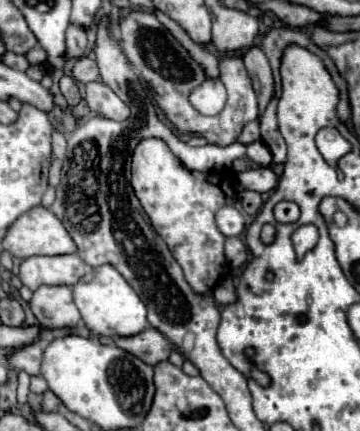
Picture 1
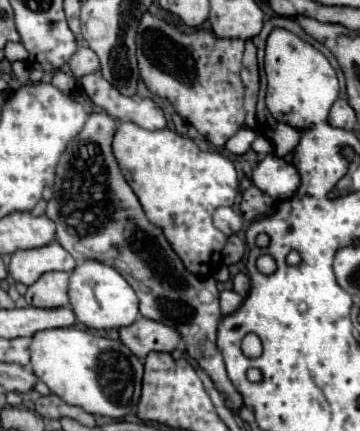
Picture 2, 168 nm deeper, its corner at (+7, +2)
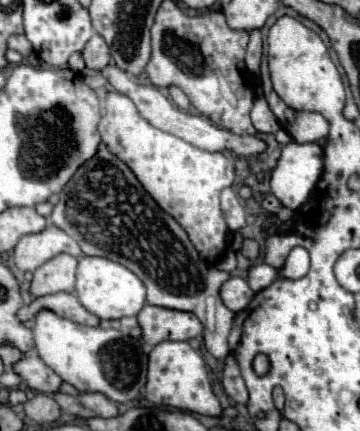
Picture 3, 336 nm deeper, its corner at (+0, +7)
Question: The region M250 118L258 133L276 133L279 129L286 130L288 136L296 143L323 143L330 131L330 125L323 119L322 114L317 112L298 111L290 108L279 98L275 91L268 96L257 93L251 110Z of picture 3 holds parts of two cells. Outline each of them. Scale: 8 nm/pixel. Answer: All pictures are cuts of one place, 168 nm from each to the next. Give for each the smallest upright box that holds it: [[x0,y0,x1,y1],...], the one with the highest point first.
[[266,91,330,144],[250,93,281,133]]

